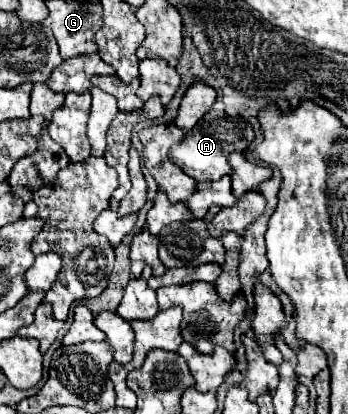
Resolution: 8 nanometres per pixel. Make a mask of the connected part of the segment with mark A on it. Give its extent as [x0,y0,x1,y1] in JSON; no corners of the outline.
[170,111,254,183]

